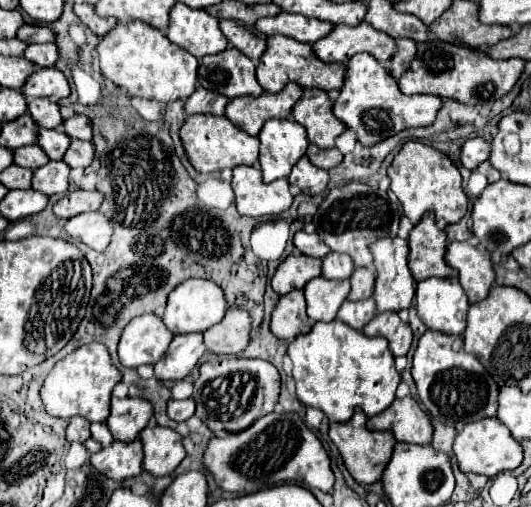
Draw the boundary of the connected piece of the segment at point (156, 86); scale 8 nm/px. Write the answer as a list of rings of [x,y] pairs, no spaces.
[[[120,22],[116,30],[110,30],[98,44],[100,72],[124,88],[130,96],[140,96],[158,102],[172,102],[188,98],[196,90],[198,58],[172,44],[162,30],[148,26],[146,22]]]

